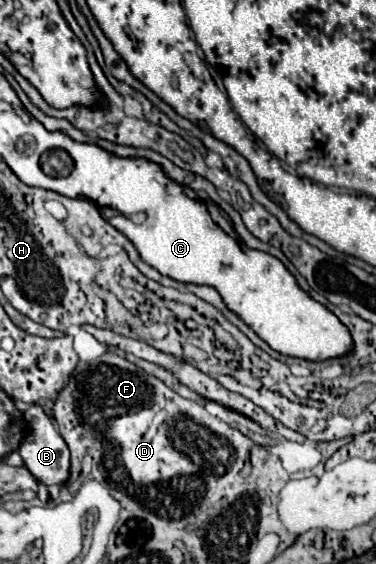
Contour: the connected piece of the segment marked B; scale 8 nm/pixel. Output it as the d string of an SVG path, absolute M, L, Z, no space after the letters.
M32 405L24 413L24 419L30 425L30 435L20 443L20 449L18 449L24 459L24 467L34 475L34 479L40 485L46 485L46 487L66 485L70 479L70 451L64 439L60 437L60 433L56 431L52 417L48 417L40 405Z

